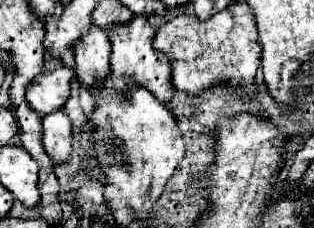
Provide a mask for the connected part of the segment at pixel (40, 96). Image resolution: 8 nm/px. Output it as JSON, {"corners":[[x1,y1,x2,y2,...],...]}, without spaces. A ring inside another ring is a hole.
{"corners":[[56,68,50,74,40,74,26,92,28,104,42,116,50,112,58,112,64,108,70,98,70,82,74,78,72,68]]}

